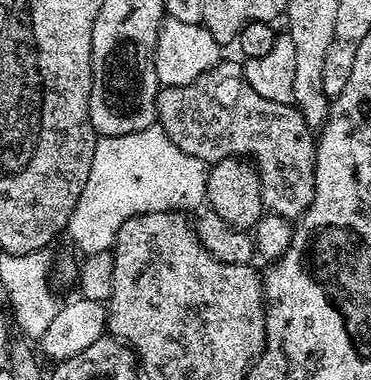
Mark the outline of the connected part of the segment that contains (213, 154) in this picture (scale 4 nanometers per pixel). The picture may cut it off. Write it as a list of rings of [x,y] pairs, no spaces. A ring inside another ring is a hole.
[[[228,60],[212,66],[206,74],[199,76],[186,86],[167,86],[157,92],[157,122],[167,136],[188,156],[198,157],[206,164],[224,158],[244,158],[257,168],[261,177],[261,204],[270,214],[296,220],[311,204],[315,196],[315,152],[317,143],[314,131],[303,120],[297,107],[292,104],[275,104],[266,100],[247,84],[244,69]]]

